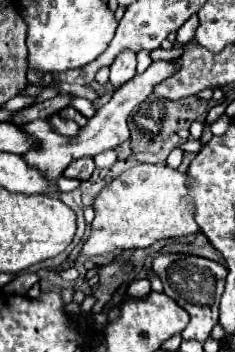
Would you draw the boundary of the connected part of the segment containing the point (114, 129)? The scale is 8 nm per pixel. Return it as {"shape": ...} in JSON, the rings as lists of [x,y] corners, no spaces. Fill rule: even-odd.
{"shape":[[[154,61],[144,73],[134,75],[128,83],[124,83],[124,87],[120,87],[114,93],[110,103],[102,105],[98,109],[98,113],[92,119],[88,119],[88,125],[82,127],[80,133],[76,137],[72,137],[72,139],[54,133],[46,119],[38,119],[38,121],[28,123],[24,129],[28,131],[28,135],[36,135],[36,139],[40,139],[40,147],[36,147],[36,151],[28,151],[28,155],[24,155],[24,159],[28,161],[28,165],[38,167],[40,171],[44,171],[48,179],[56,181],[58,177],[62,177],[62,171],[64,171],[64,167],[68,167],[68,163],[72,163],[76,159],[82,159],[82,157],[94,157],[94,155],[98,155],[98,153],[102,153],[106,149],[118,147],[120,143],[124,143],[130,137],[128,123],[126,123],[130,111],[136,105],[140,105],[148,95],[152,95],[154,87],[158,83],[162,83],[164,79],[174,75],[176,71],[178,71],[178,65],[174,61]]]}

